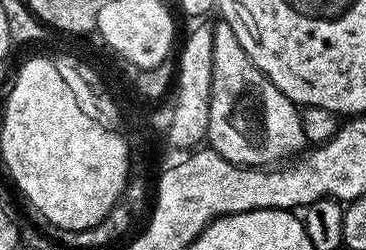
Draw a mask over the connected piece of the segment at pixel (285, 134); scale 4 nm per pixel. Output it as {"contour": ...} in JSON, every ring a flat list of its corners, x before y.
{"contour":[[217,22,212,25,212,29,215,54,212,61,208,147,212,148,214,152,218,152,223,158,227,158,227,162,241,164,245,168,273,166,304,153,307,141,298,105,289,100,287,94,283,94,283,90,279,90,279,86,275,86,275,82,267,79,254,66,251,58,247,58,243,46,239,46,239,38,235,38,231,26]]}

